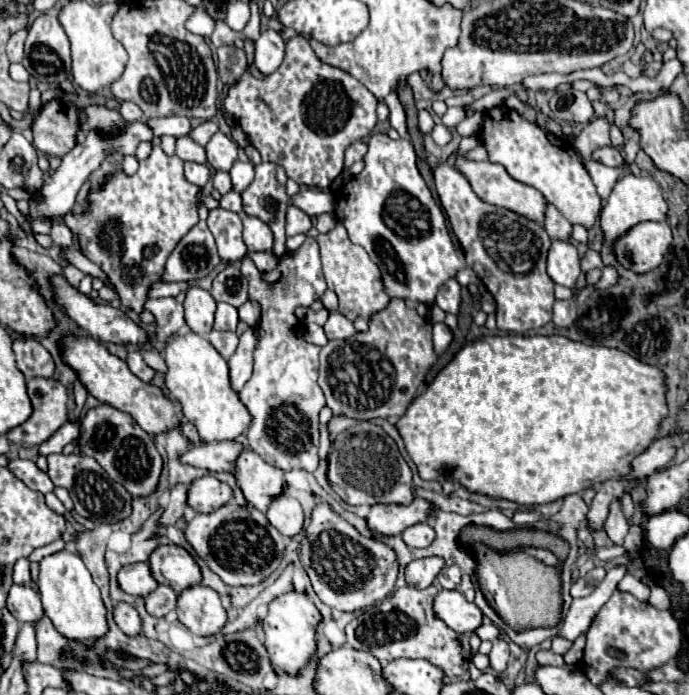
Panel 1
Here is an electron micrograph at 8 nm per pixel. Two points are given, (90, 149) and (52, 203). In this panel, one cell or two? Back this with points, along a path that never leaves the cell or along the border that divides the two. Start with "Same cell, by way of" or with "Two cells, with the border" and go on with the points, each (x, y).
Same cell, by way of (80, 164), (71, 186)

